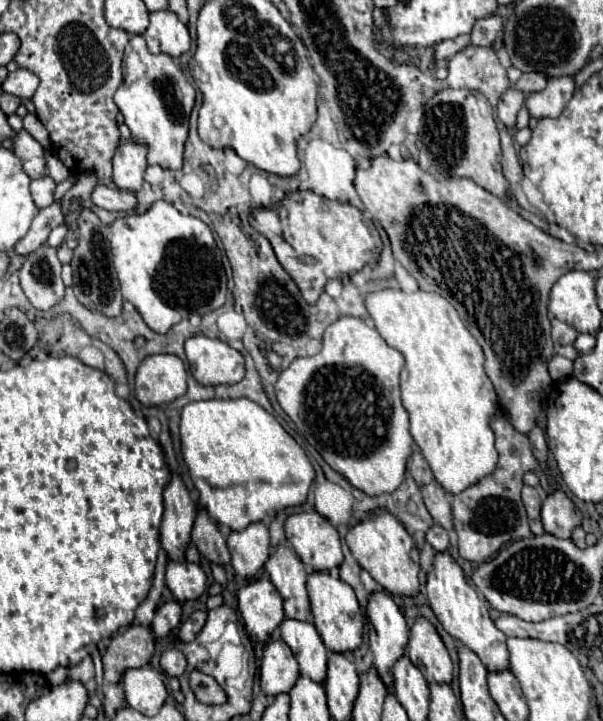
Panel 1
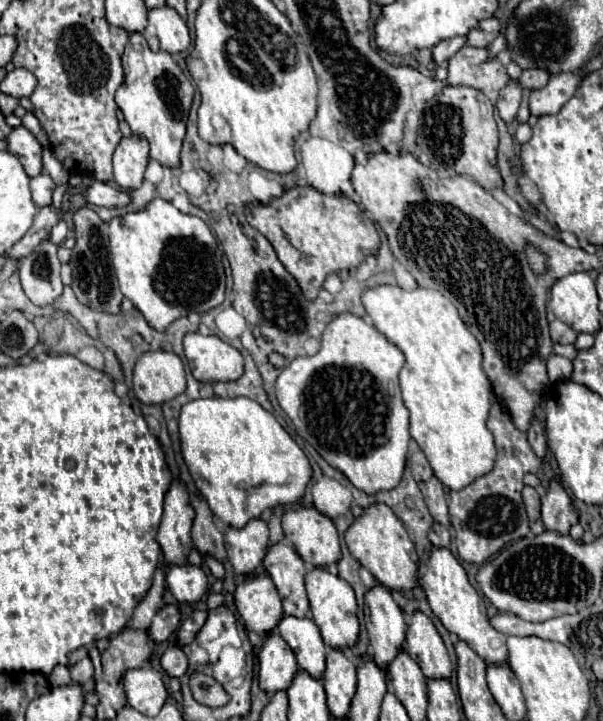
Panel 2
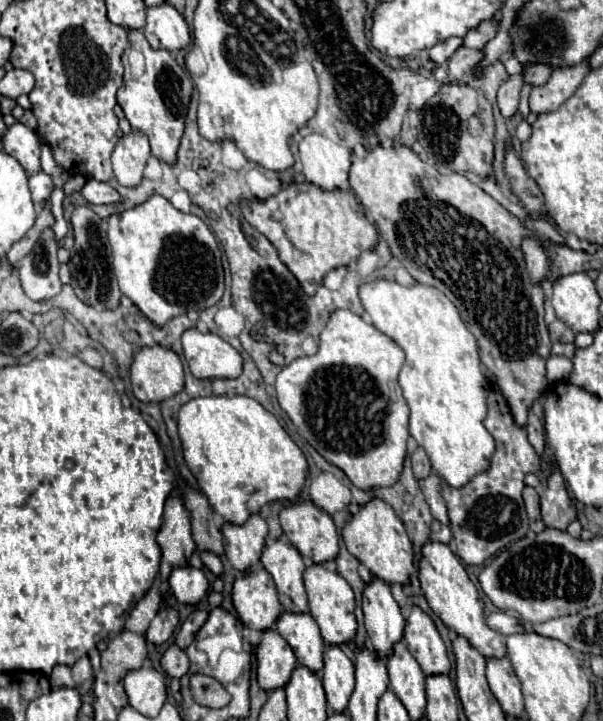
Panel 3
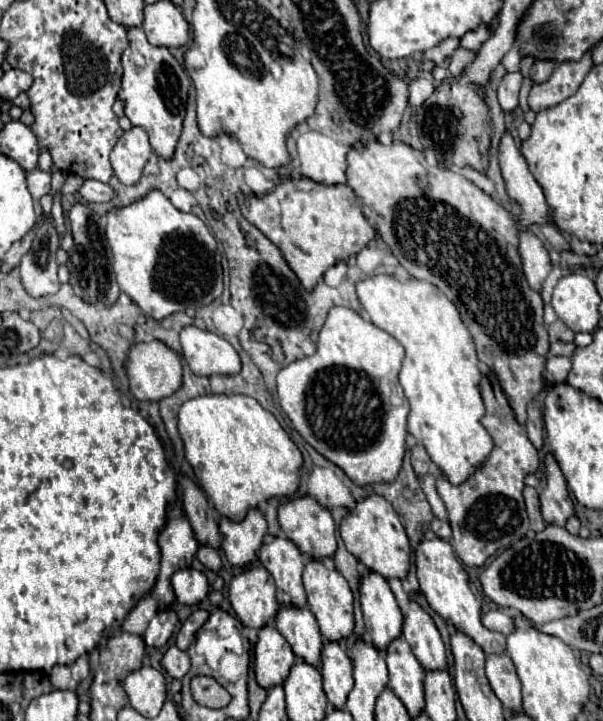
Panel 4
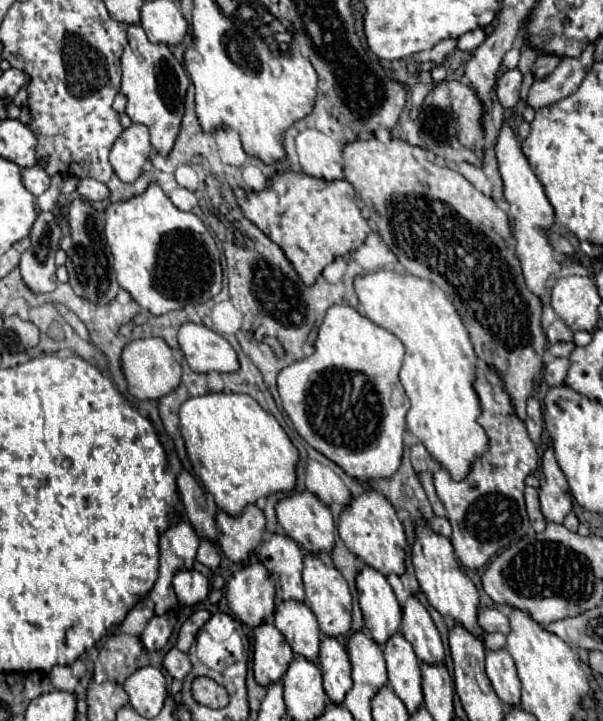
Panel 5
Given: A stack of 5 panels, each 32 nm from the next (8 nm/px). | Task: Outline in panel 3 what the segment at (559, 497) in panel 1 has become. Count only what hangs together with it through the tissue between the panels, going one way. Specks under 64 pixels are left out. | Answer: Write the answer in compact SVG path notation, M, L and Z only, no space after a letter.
M550 468L550 478L544 494L540 496L542 502L542 520L550 528L566 530L568 522L576 518L576 508L566 492L566 482L558 468Z

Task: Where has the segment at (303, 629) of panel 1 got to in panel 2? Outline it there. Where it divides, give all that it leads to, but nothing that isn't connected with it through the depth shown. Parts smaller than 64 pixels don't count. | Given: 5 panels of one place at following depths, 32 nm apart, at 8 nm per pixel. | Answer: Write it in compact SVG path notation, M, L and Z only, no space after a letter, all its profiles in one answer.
M282 616L278 622L280 636L288 642L292 648L298 666L312 674L314 678L320 678L324 672L324 658L326 658L326 644L322 642L320 630L316 622L308 616L296 618L296 616Z

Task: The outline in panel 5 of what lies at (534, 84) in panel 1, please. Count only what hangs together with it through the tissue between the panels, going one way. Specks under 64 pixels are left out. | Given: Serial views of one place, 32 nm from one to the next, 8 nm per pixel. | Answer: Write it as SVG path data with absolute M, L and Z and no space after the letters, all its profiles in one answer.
M540 54L538 60L536 60L534 66L532 66L534 78L544 78L544 76L548 76L548 74L558 66L558 62L560 62L558 56L552 56L552 54Z

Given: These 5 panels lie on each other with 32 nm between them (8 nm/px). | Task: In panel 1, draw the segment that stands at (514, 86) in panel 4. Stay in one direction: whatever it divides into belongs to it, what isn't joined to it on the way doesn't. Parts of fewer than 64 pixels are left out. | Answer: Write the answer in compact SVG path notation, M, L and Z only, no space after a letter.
M508 88L504 92L504 96L500 96L500 104L498 104L498 118L506 124L506 126L512 126L516 122L516 114L520 110L524 102L524 94L516 88Z

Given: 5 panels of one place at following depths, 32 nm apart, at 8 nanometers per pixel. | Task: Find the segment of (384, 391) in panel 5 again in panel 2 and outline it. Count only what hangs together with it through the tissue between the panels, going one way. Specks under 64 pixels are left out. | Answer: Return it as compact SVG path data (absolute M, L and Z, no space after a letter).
M340 312L322 332L320 350L314 356L294 360L282 368L276 380L276 398L280 408L288 414L296 432L310 442L316 452L366 494L394 488L404 472L408 456L408 408L404 406L398 372L404 364L404 354L386 336L382 336L364 318L350 312Z

